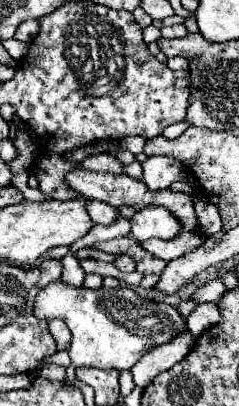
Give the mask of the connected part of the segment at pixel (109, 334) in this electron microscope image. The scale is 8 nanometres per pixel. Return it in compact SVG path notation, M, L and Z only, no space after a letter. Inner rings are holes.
M56 281L36 295L34 315L40 321L62 319L72 331L70 351L78 351L78 355L70 355L71 363L66 369L65 380L71 385L84 385L76 377L75 368L132 369L132 365L152 347L168 343L174 335L186 329L184 317L174 307L144 299L130 287L88 289L84 285L74 287Z

